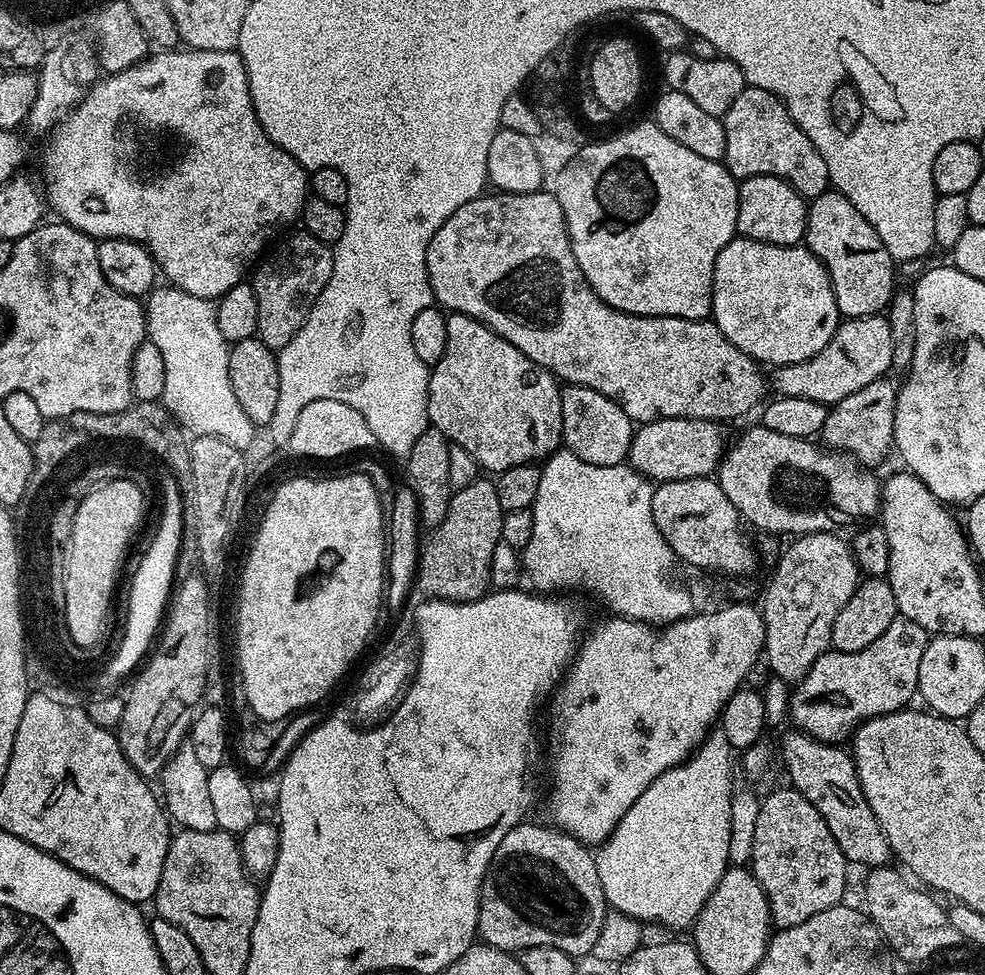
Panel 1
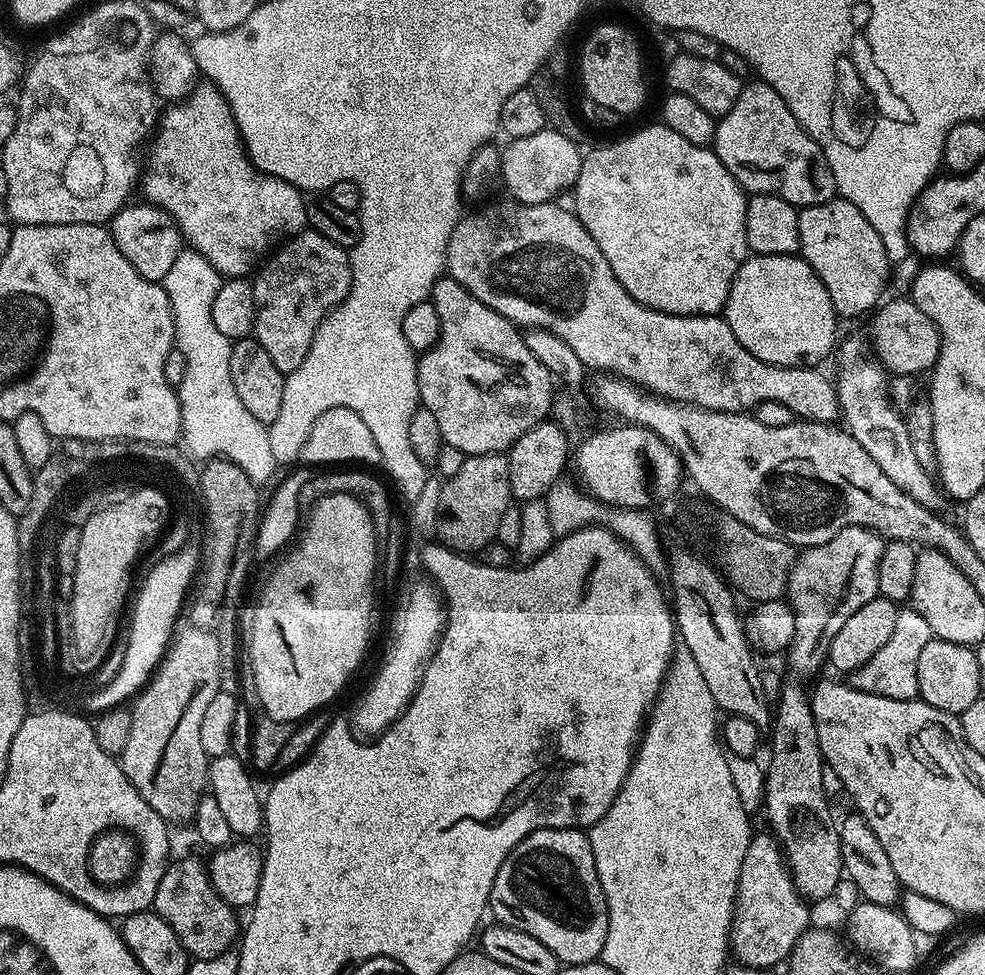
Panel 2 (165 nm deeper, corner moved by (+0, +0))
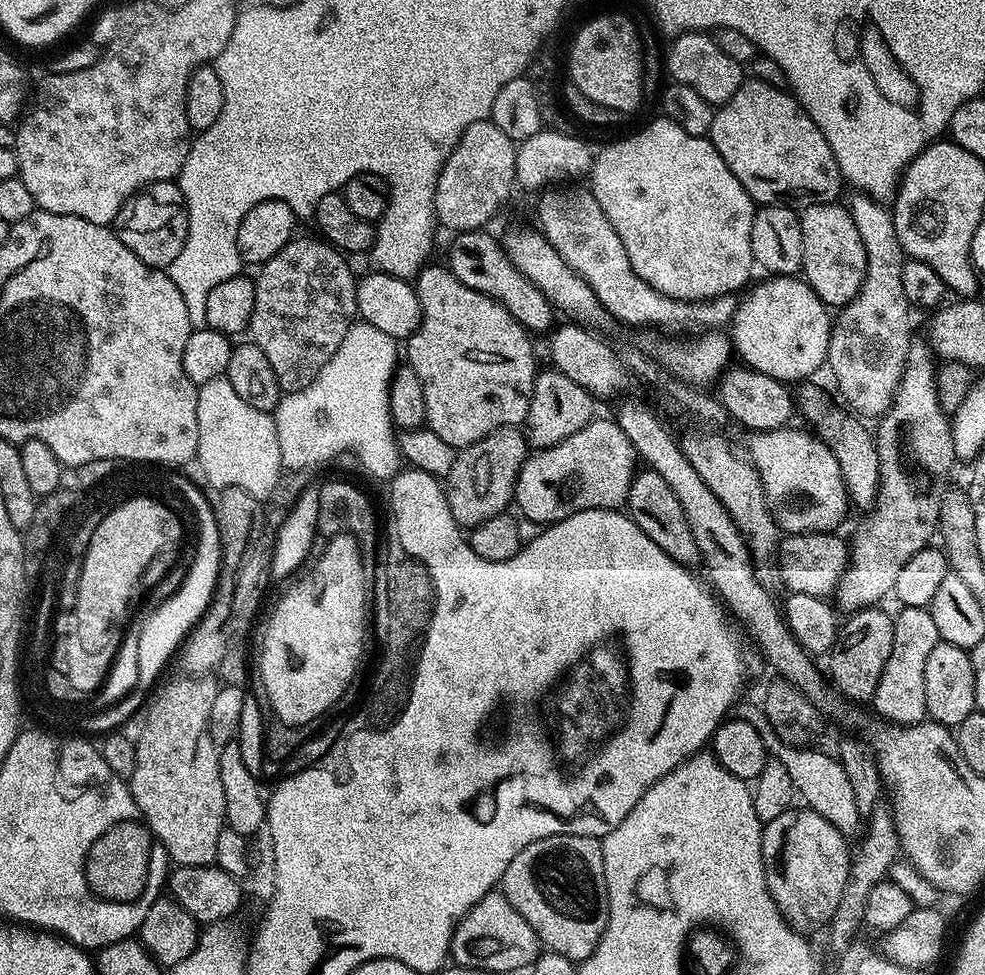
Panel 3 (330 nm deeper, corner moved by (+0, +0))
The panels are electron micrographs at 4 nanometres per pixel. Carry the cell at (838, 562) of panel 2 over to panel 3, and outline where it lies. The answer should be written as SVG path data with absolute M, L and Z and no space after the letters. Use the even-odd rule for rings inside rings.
M914 342L892 404L879 417L877 424L880 425L874 428L880 486L875 508L857 526L852 540L850 536L848 567L834 593L835 603L840 603L845 613L871 608L879 605L883 596L891 597L902 566L906 566L918 550L929 547L931 540L928 539L937 535L942 492L936 489L936 483L954 462L950 416L938 402L936 393L937 367L931 347L924 342Z

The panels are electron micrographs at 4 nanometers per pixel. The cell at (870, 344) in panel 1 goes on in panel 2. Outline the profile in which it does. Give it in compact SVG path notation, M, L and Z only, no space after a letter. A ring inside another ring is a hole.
M911 298L904 300L888 300L875 309L872 320L872 338L870 347L875 359L879 360L880 367L885 373L892 376L915 377L916 372L927 373L932 370L939 356L940 331Z

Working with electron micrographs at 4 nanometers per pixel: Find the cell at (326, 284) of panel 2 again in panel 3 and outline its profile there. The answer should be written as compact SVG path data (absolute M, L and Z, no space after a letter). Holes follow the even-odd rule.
M323 238L316 240L289 240L274 258L259 265L255 273L256 289L254 290L254 314L248 323L251 343L266 354L274 375L278 377L281 393L297 392L310 382L330 362L334 350L342 346L342 338L346 338L349 328L357 319L356 311L356 281L357 273L352 273L348 265L349 257L339 252L335 246Z

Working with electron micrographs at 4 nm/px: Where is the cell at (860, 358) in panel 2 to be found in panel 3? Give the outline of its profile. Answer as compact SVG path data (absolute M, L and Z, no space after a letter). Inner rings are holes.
M856 190L851 194L853 196L846 200L846 207L850 218L854 218L854 226L858 226L858 234L862 234L862 246L866 246L866 278L858 294L839 309L835 317L826 368L836 379L839 399L855 415L879 418L891 406L898 390L908 351L914 343L912 331L916 328L916 316L912 313L914 305L906 298L902 286L906 257L902 242L898 242L898 230L894 230L891 211L881 201L862 191Z

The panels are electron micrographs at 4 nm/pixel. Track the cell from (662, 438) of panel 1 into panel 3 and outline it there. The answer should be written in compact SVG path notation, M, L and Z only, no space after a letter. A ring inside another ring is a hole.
M594 418L578 434L570 434L562 442L549 448L533 451L525 460L522 470L516 479L515 507L520 507L519 515L534 520L541 526L557 524L576 512L585 512L591 508L619 509L627 501L632 478L638 471L638 457L630 438L622 434L615 419L600 420Z

